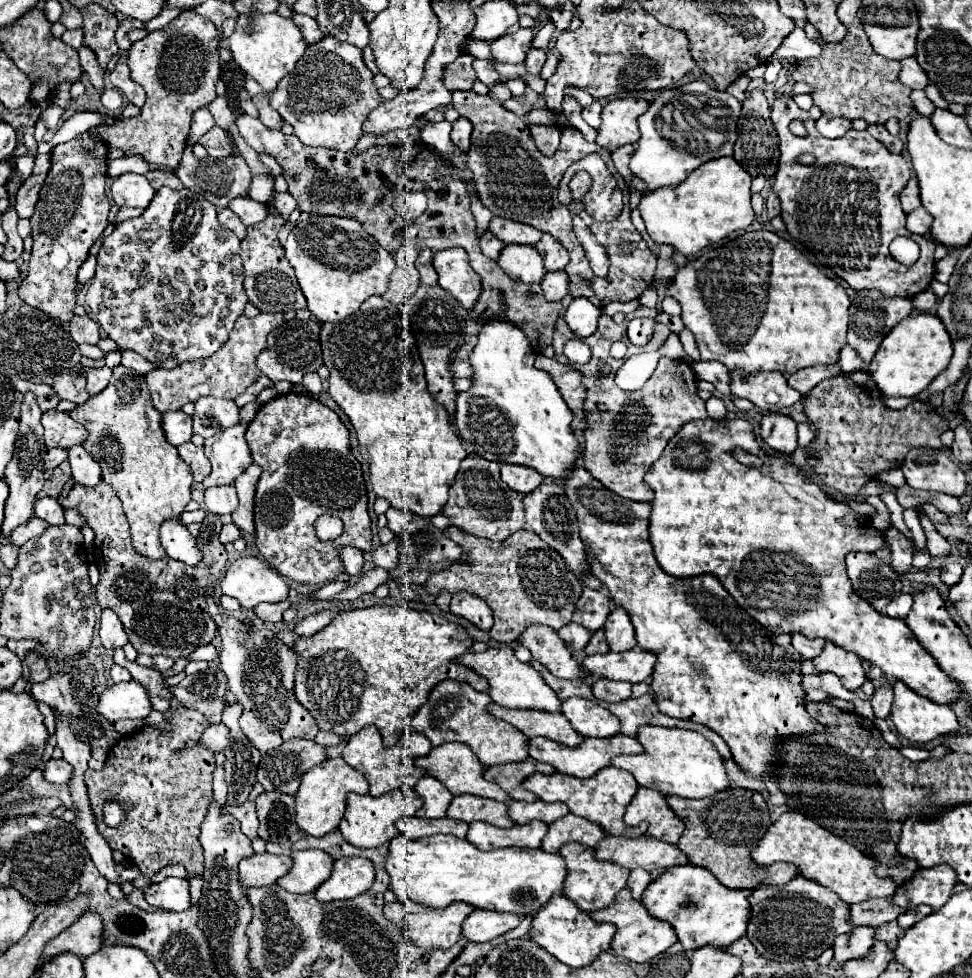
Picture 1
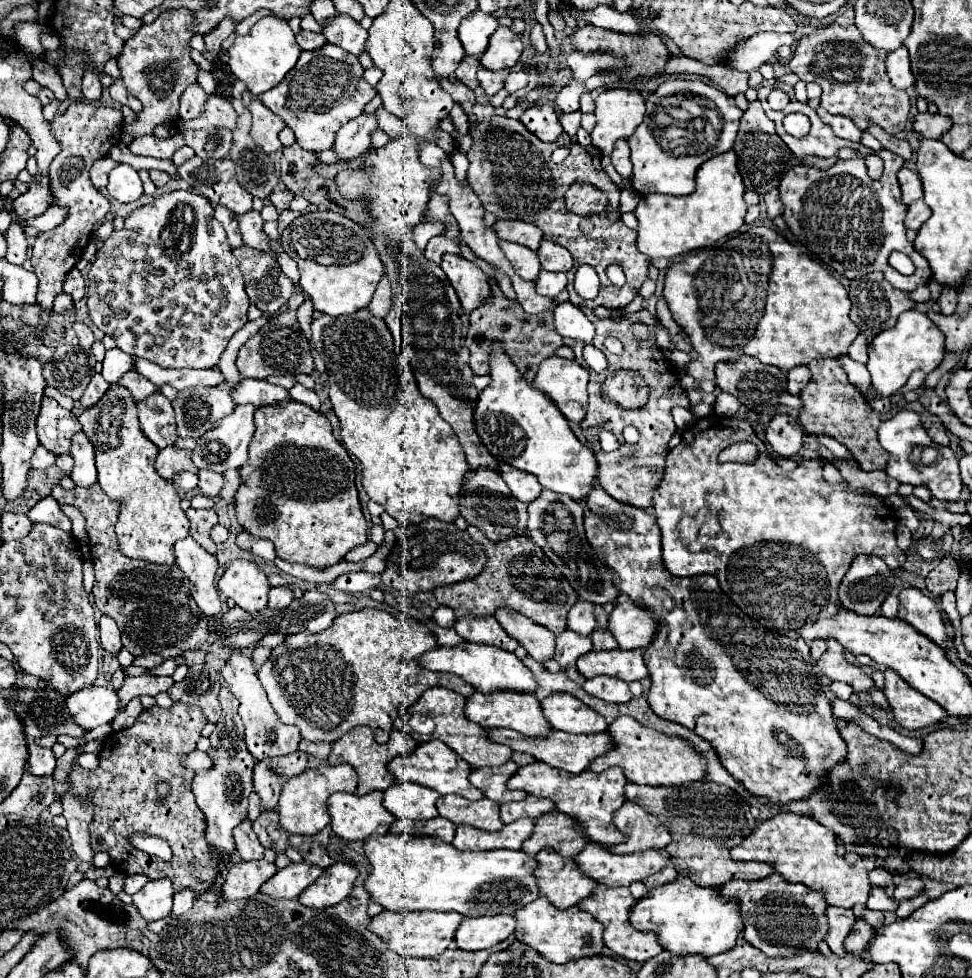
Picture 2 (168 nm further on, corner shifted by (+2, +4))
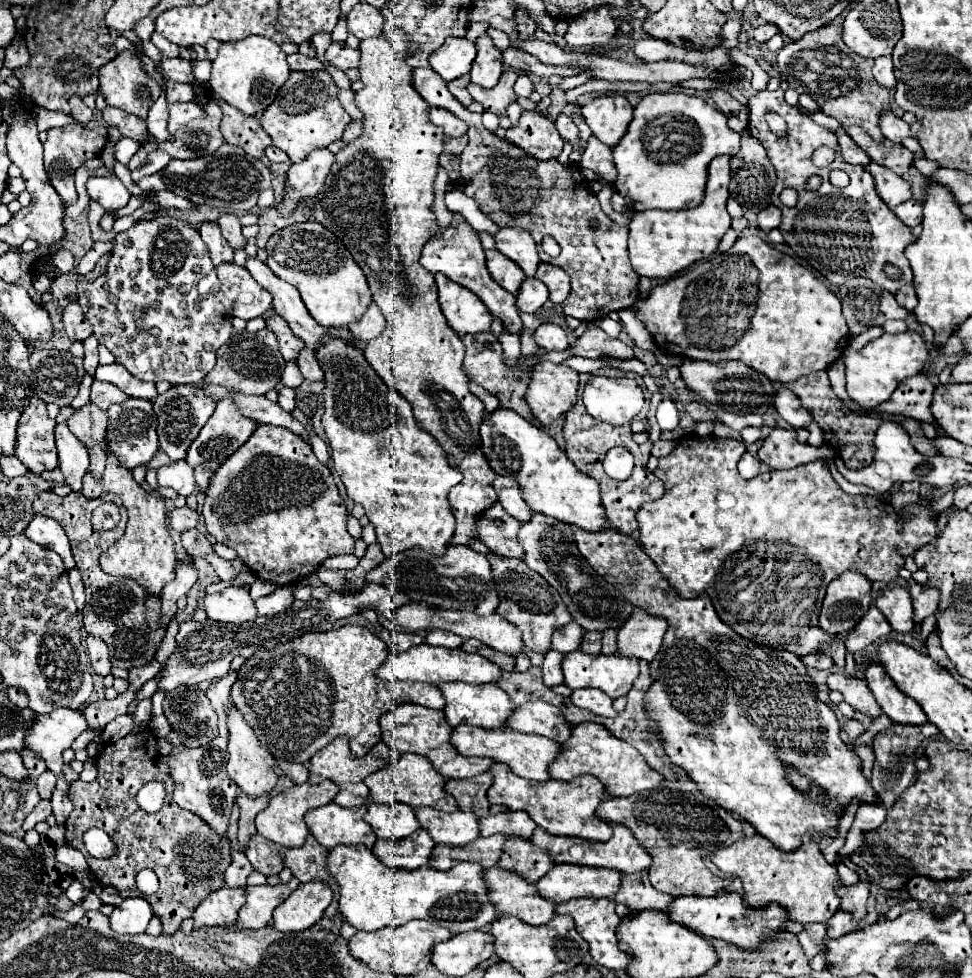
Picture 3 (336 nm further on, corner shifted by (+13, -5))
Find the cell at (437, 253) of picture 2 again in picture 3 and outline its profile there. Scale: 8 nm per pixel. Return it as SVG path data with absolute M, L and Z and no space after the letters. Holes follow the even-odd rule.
M454 213L454 219L452 219L450 227L444 229L442 235L430 239L424 245L420 263L430 273L444 273L448 279L452 279L452 281L468 287L470 291L474 291L482 299L482 303L486 303L488 311L502 321L502 325L504 325L504 329L508 333L516 333L516 335L522 333L522 319L518 315L518 307L514 305L514 295L506 293L490 277L490 273L486 269L486 257L484 257L484 249L480 245L480 237L478 237L478 233L470 227L470 223L462 215Z

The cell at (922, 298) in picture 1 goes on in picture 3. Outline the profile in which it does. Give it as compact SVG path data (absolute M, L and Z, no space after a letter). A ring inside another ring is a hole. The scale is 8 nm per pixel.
M902 285L902 287L896 291L896 301L912 313L912 309L914 309L914 305L916 305L916 293L914 293L912 285Z

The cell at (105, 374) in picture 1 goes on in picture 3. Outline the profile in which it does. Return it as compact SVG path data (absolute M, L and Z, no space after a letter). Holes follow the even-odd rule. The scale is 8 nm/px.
M88 403L82 409L74 411L74 415L68 419L68 425L70 425L70 431L80 439L80 443L86 447L90 455L88 473L92 473L96 479L102 477L104 465L106 465L106 451L102 449L104 429L106 429L106 411Z

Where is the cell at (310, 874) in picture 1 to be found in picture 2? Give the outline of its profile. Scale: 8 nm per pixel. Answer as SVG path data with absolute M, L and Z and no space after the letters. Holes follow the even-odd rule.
M293 862L285 868L281 868L275 876L271 876L263 886L261 892L273 896L273 898L297 898L307 886L311 886L319 876L323 874L323 868L311 862Z

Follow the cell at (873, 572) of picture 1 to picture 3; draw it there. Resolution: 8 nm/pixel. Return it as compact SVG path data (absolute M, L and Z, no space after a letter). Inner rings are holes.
M846 571L826 591L820 609L820 629L836 635L848 633L872 605L872 583L860 573Z

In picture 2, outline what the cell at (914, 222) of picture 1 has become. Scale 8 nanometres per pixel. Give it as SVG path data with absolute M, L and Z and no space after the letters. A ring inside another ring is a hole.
M917 200L909 206L907 218L905 218L905 228L907 230L919 230L919 226L929 218L929 206L923 200Z

